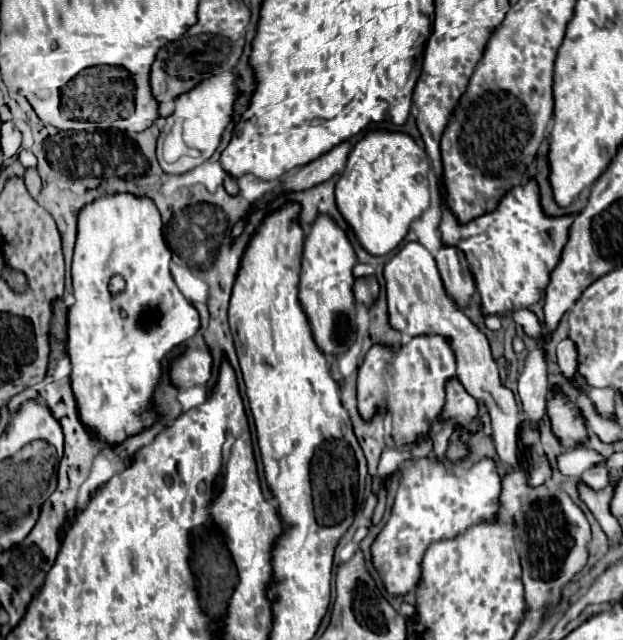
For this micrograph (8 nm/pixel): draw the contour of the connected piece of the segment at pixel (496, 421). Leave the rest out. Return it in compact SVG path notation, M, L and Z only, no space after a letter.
M408 242L386 266L386 292L388 292L388 312L390 312L390 324L400 330L404 336L420 336L420 334L440 334L450 336L450 344L454 344L454 354L458 360L458 378L466 392L474 396L476 400L484 402L490 414L490 426L492 426L492 440L496 454L502 462L506 462L510 468L520 468L522 464L528 464L526 478L532 488L542 486L546 480L552 478L552 466L544 452L528 450L520 442L520 428L522 428L522 416L514 398L514 392L502 384L498 366L494 362L488 338L484 332L478 330L478 326L458 308L458 304L452 300L452 296L444 290L440 272L436 268L434 256L422 248L418 242Z

